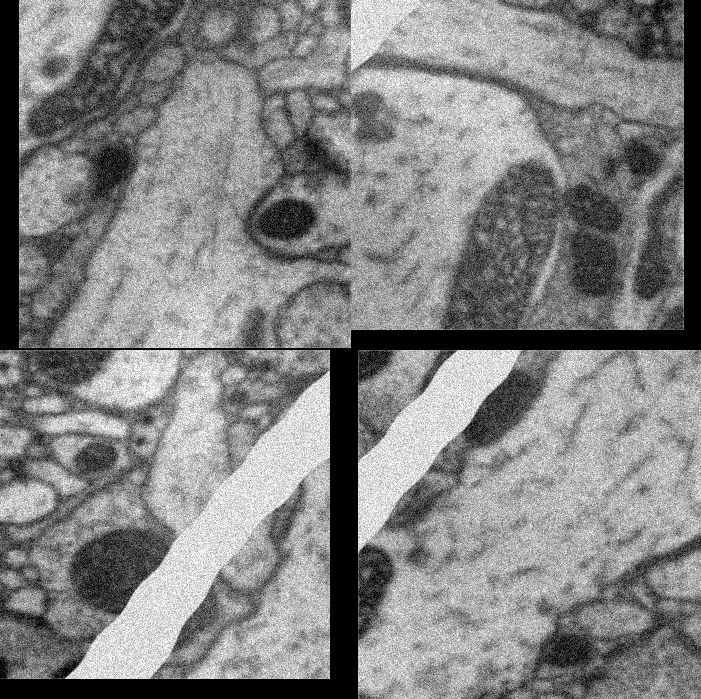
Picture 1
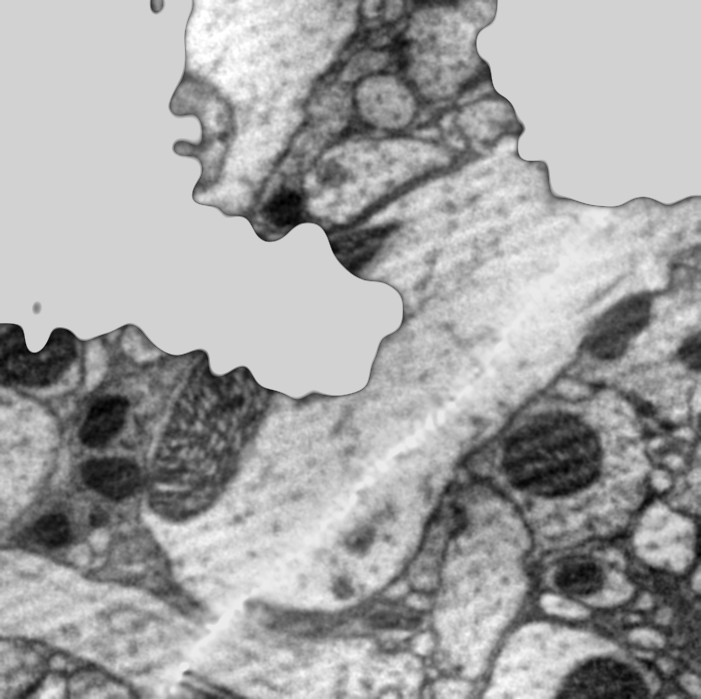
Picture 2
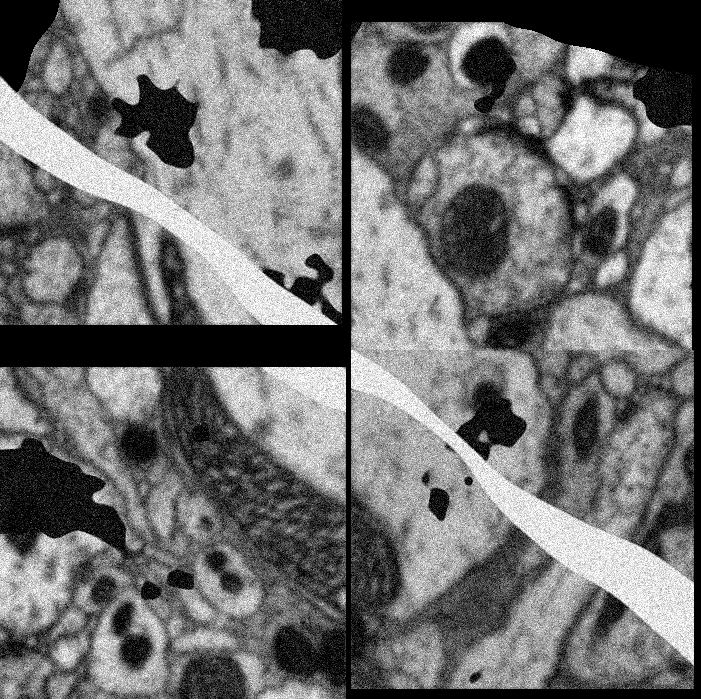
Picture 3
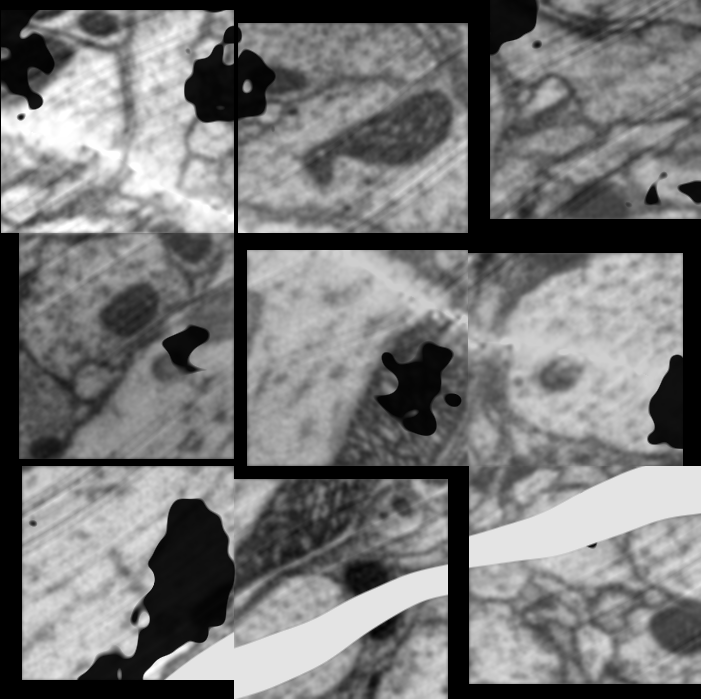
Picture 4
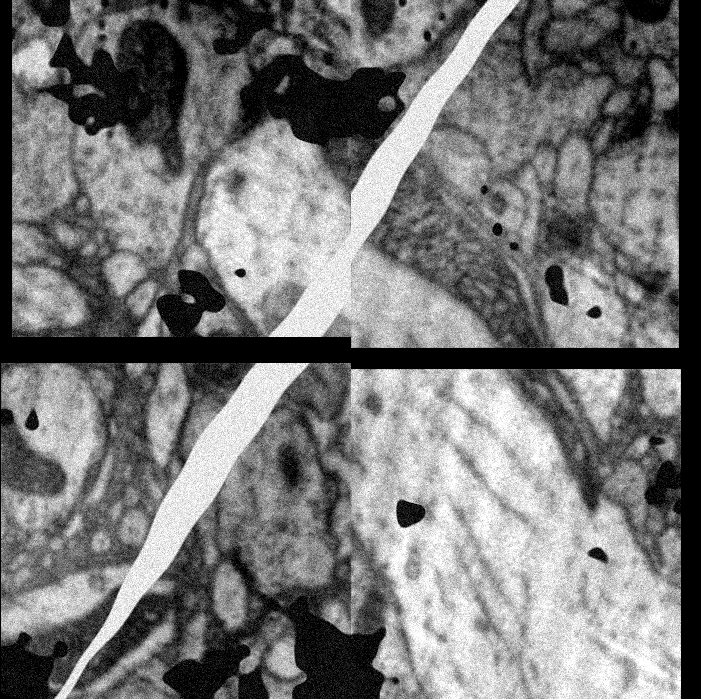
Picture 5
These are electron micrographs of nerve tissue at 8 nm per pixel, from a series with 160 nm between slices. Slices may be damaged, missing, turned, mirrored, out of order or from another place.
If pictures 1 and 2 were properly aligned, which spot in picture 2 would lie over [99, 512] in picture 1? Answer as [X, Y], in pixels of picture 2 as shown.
[579, 519]

